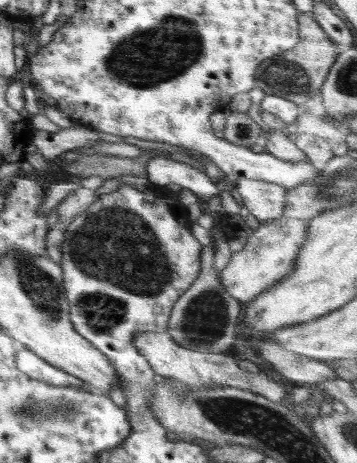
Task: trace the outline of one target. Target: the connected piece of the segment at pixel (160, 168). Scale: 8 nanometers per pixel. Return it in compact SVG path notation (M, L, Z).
M151 157L147 163L148 178L153 188L156 185L165 187L168 184L179 184L188 188L203 203L218 195L215 182L201 171L184 162L175 161L168 157Z

